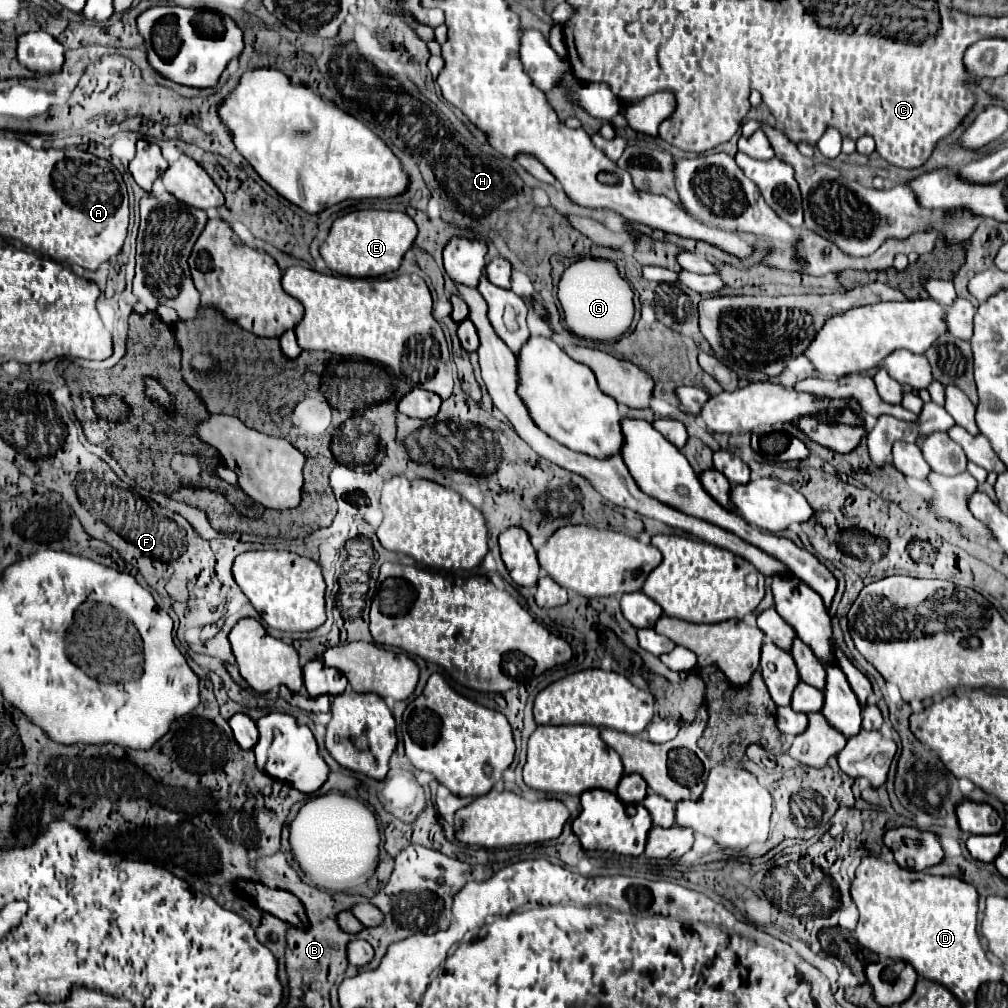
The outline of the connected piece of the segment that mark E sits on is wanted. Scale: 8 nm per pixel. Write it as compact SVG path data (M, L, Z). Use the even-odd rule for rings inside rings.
M355 210L337 218L319 252L333 272L353 278L377 278L395 272L417 236L415 222L403 212Z

